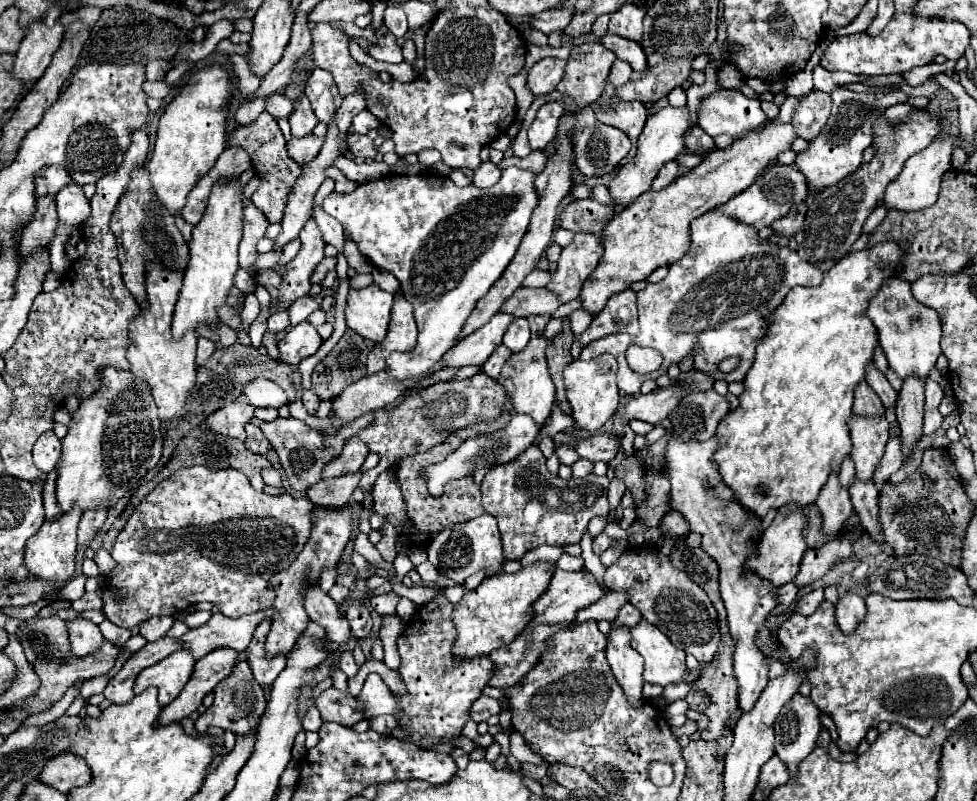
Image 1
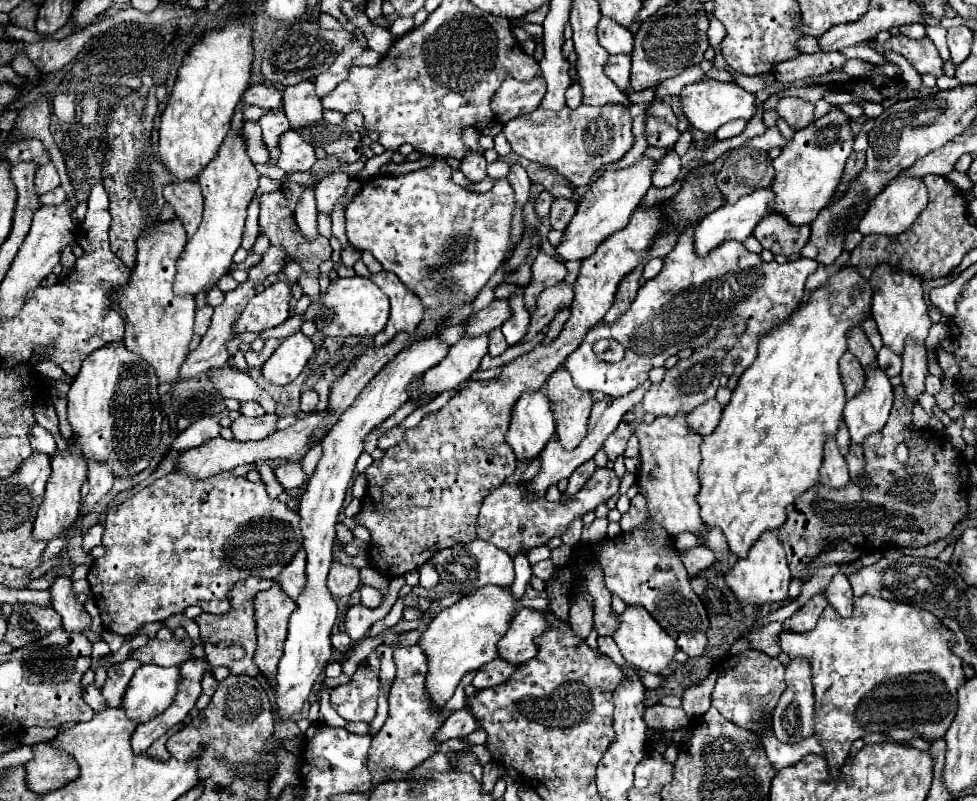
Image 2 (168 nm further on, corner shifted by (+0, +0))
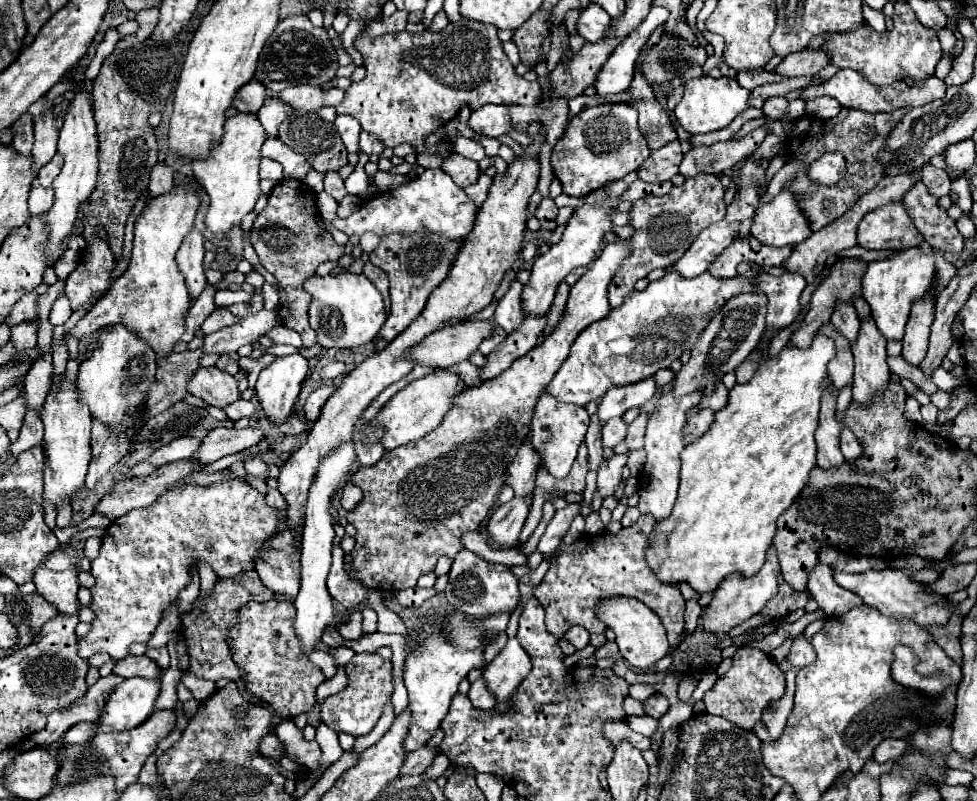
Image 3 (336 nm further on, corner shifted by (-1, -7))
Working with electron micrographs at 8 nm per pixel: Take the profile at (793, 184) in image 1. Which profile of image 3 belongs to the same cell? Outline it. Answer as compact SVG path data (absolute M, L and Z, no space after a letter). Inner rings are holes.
M725 219L709 225L671 269L687 279L705 273L711 261L715 261L715 257L737 237L737 229L739 223L729 223Z

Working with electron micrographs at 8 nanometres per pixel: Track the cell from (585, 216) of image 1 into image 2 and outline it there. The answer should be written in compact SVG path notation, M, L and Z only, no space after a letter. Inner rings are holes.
M556 198L552 208L550 208L550 224L554 230L566 230L566 226L570 224L572 216L576 214L576 202L574 200L564 200L564 198Z

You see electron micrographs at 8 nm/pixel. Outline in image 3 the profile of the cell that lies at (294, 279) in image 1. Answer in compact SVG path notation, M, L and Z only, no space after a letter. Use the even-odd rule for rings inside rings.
M261 309L259 313L247 315L237 325L223 327L217 333L207 335L203 341L203 353L217 353L217 355L235 353L241 345L255 343L267 329L271 329L275 325L279 325L277 311Z

